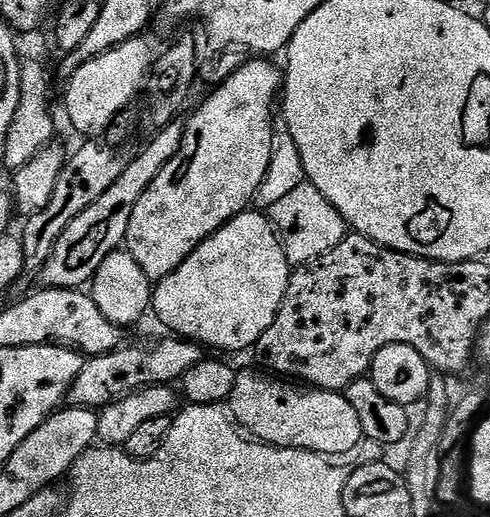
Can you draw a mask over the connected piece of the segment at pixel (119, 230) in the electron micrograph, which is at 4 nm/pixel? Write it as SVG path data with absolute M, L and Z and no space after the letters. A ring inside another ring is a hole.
M173 122L166 125L163 130L157 131L156 137L141 152L139 149L135 153L130 166L122 170L118 181L110 186L110 190L106 190L106 194L102 194L102 198L94 202L94 206L86 206L86 210L82 210L82 214L78 214L78 218L74 218L74 222L70 222L70 226L62 230L58 242L54 242L50 258L38 273L39 279L44 279L43 283L47 287L83 289L91 281L98 266L106 262L108 255L124 244L134 206L149 188L150 183L154 182L154 178L162 174L162 166L166 166L166 162L174 158L182 142L183 133L184 124L180 122Z

